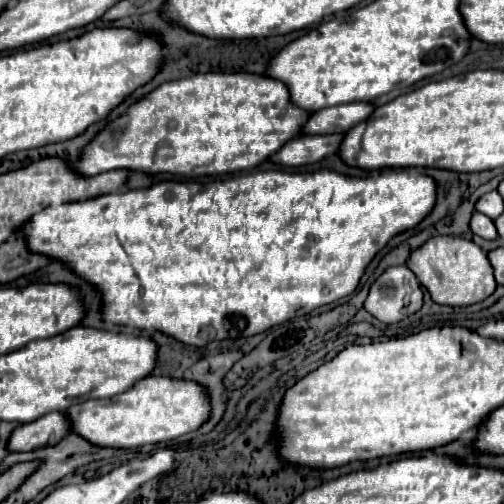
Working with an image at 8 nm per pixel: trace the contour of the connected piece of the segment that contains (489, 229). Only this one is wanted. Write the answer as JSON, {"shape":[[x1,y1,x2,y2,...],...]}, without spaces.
{"shape":[[476,213,476,215,472,217,472,221,470,221,470,229,472,229,472,233,476,233,478,237,488,239,488,241,492,241,492,239,498,237,498,231,496,231,494,221,488,219,486,215,480,215,480,213]]}

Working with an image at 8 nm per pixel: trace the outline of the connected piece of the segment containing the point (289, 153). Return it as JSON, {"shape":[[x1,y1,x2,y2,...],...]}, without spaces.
{"shape":[[332,133,332,135,302,135,300,139,294,139,288,143,280,153,272,157,272,161,286,165,286,167,300,167,316,163,328,155,334,155,340,151,344,133]]}

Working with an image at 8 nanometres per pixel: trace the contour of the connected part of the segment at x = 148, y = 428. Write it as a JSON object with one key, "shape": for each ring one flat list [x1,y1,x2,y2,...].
{"shape":[[152,375,144,379,144,383,136,383,132,391,126,391,124,395,116,395,116,399,96,399,96,401,80,403,76,407,70,407,66,413,72,419,72,429,84,439,88,439,90,443,96,443,102,447,140,447,146,443,172,441,180,435,200,429,212,415,212,403,210,403,208,389,192,379,172,379,172,377]]}

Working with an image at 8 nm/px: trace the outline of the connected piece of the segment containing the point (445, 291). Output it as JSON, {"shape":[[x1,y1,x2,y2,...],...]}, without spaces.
{"shape":[[432,237,420,249,416,249,406,263,418,277,418,281,430,291,432,299,440,305,464,307,474,305,490,297,496,289,494,269,488,255,472,241,456,237]]}

